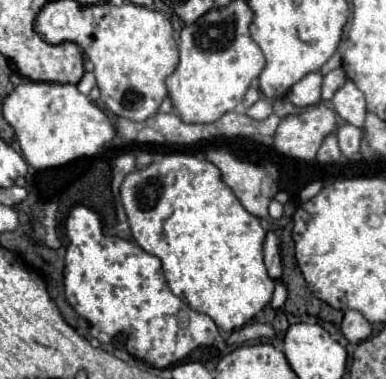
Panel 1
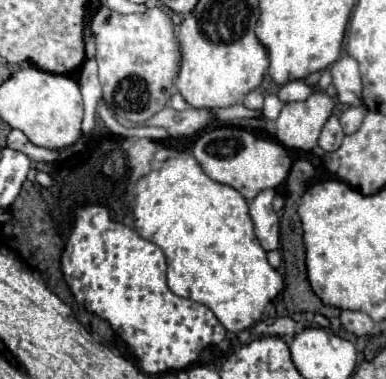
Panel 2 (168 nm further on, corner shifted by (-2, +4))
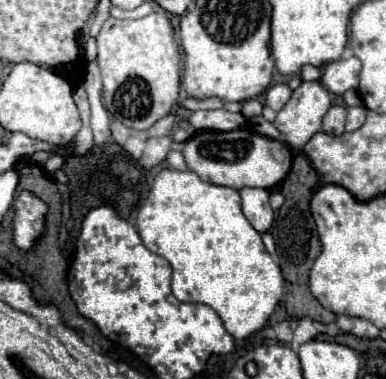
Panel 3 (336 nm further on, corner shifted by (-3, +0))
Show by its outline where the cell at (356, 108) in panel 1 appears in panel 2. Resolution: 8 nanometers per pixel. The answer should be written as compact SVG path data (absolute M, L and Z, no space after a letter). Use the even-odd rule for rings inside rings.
M351 56L339 58L331 66L333 86L337 88L337 100L347 106L359 106L361 104L361 76L359 66Z

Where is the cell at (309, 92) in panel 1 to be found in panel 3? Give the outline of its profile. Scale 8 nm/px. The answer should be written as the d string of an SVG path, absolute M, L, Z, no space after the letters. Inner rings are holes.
M278 84L278 86L272 86L272 88L268 90L268 94L266 94L266 104L268 104L274 112L278 112L278 110L290 100L290 96L292 96L292 88L290 88L288 84Z

